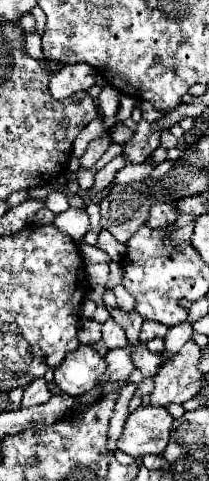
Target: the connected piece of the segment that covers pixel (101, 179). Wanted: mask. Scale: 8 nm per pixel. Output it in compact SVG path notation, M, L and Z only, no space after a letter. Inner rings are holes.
M118 155L118 157L114 157L102 171L98 171L96 175L94 175L94 185L92 185L92 191L94 193L100 193L104 187L108 187L110 183L112 183L112 179L114 179L114 175L122 169L126 165L126 159L124 159L124 155Z

